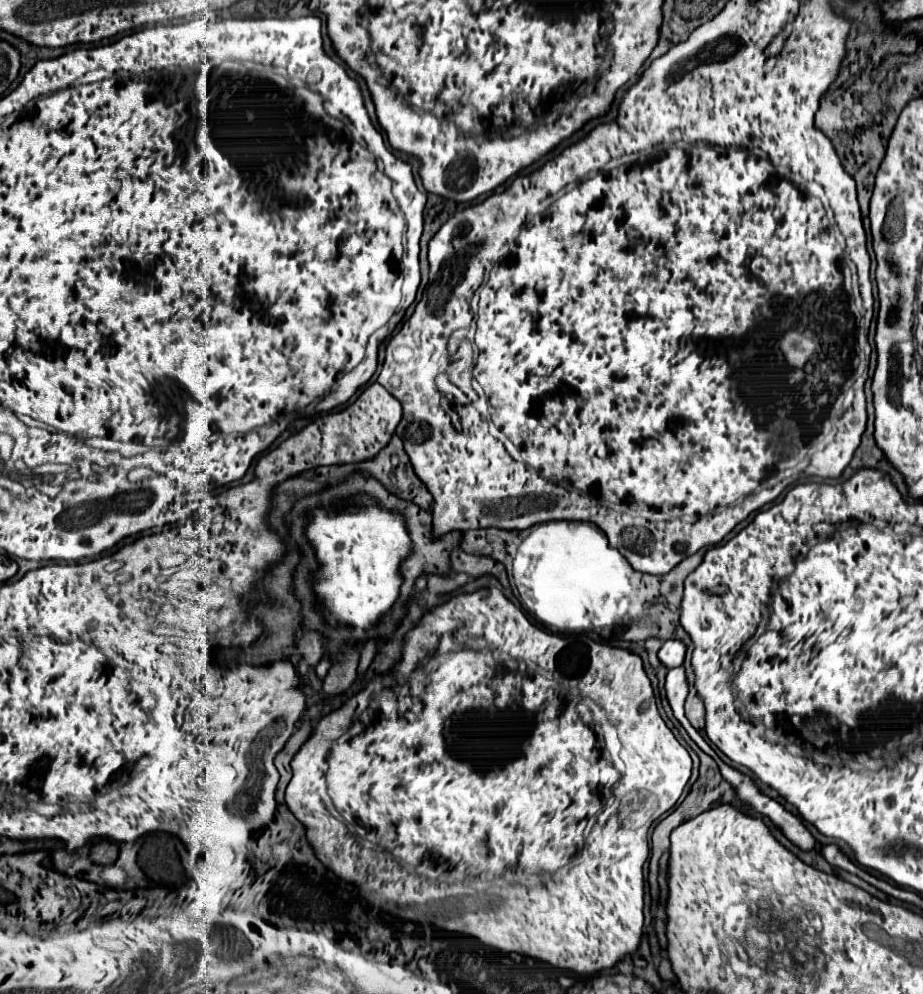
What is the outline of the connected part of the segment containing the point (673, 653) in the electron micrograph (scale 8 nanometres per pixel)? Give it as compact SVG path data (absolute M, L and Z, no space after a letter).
M669 639L661 645L659 649L659 659L661 663L667 667L667 669L673 669L673 667L679 667L683 665L683 659L685 659L685 645L679 641L679 639Z

